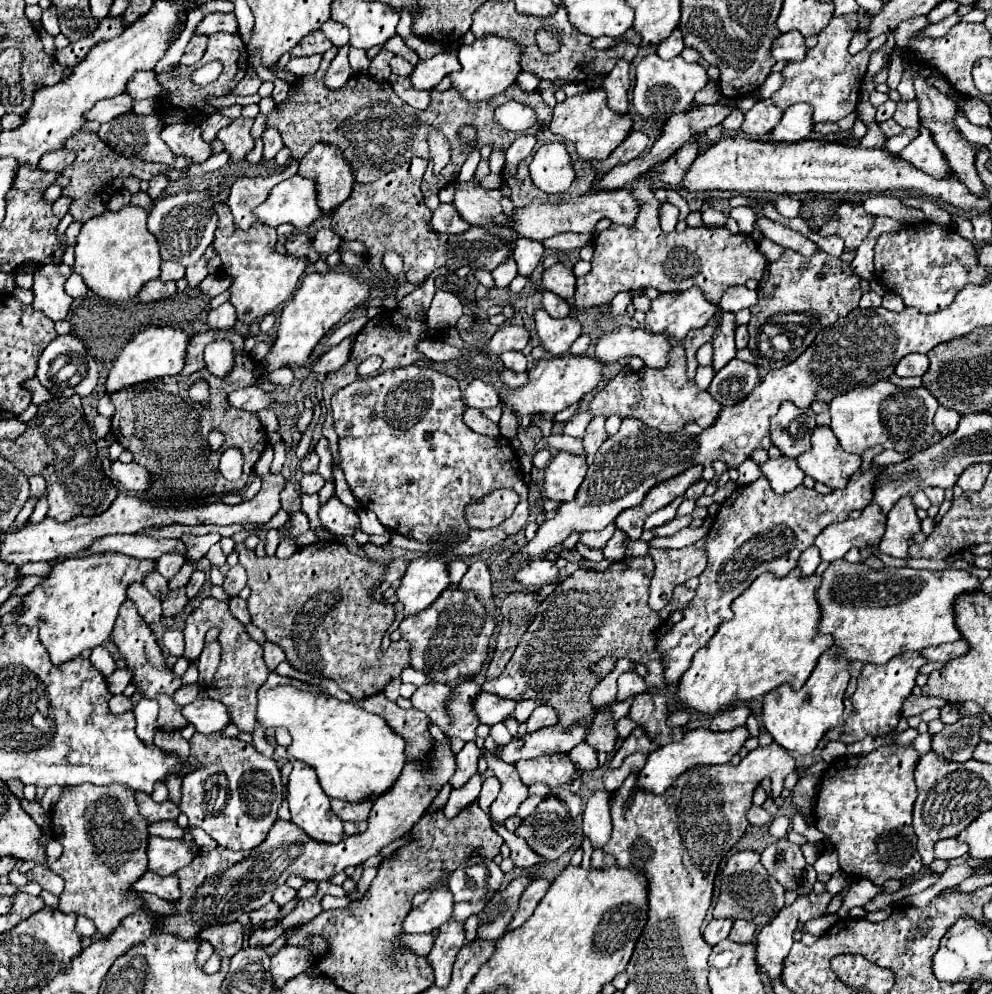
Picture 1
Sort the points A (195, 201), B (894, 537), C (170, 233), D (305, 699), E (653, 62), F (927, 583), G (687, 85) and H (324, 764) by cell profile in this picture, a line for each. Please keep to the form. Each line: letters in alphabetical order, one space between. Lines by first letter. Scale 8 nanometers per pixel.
A C
B
D H
E G
F

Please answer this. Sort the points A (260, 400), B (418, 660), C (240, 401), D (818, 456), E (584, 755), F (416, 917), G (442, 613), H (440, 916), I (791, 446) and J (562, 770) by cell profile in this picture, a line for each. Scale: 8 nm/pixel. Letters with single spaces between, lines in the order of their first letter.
A C
B G
D
E
F H
I
J

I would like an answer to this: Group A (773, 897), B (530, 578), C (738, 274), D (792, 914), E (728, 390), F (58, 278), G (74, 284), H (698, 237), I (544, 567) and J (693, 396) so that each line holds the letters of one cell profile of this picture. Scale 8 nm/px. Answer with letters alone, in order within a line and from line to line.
A
B I
C H
D
E
F
G
J

